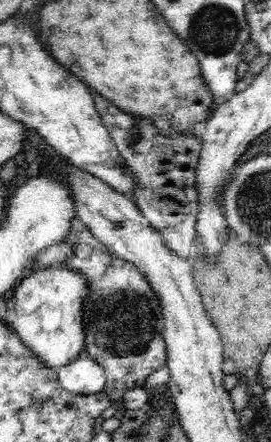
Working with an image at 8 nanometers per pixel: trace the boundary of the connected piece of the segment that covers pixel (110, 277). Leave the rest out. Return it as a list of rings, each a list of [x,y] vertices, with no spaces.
[[[79,218],[73,219],[71,221],[71,227],[69,227],[69,233],[64,234],[65,237],[61,239],[61,242],[68,242],[71,245],[75,245],[74,254],[71,257],[67,257],[67,261],[63,261],[64,268],[61,269],[67,270],[67,272],[75,272],[79,274],[85,282],[87,282],[87,291],[85,296],[85,301],[83,301],[83,307],[81,307],[81,314],[83,314],[83,327],[84,331],[84,353],[87,356],[91,357],[93,361],[96,361],[97,364],[102,367],[104,373],[106,374],[106,387],[103,391],[104,395],[107,395],[109,400],[117,401],[122,400],[125,392],[133,390],[135,388],[143,388],[145,385],[145,381],[147,377],[156,369],[159,369],[166,365],[167,361],[167,348],[166,343],[163,337],[163,328],[164,328],[164,318],[161,310],[161,305],[157,300],[156,293],[153,291],[147,279],[139,272],[139,269],[134,264],[131,264],[130,261],[125,261],[120,259],[119,257],[110,255],[109,251],[107,251],[106,247],[103,246],[102,242],[99,242],[97,238],[93,236],[91,230],[85,225]]]

